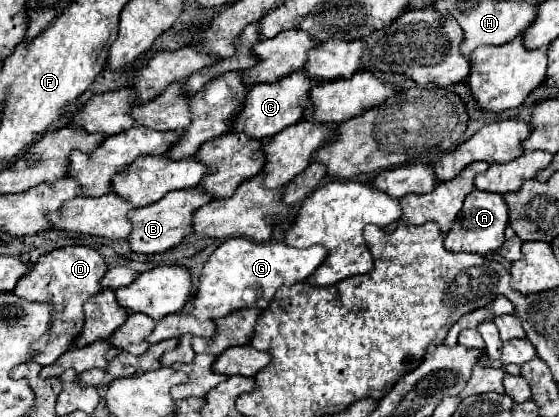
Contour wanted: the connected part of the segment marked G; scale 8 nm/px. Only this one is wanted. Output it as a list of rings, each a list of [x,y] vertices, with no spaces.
[[[245,237],[227,239],[209,255],[203,267],[199,289],[193,301],[193,315],[205,321],[205,319],[225,317],[243,307],[265,309],[271,305],[275,291],[279,287],[305,281],[325,261],[325,257],[327,257],[327,251],[321,245],[297,249],[283,241],[257,243]]]

